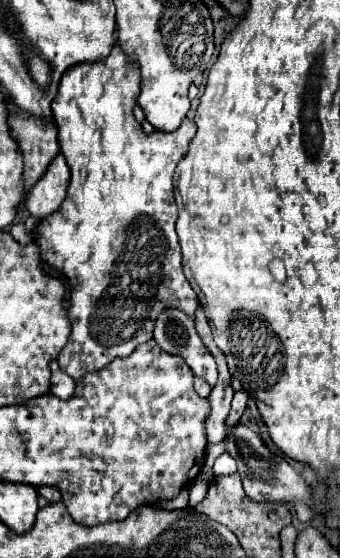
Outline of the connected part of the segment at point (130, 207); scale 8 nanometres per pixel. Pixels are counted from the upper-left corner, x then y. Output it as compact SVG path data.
M115 42L105 60L81 62L69 68L51 104L59 148L71 168L71 184L61 208L39 222L33 238L41 248L43 260L61 270L69 280L71 336L57 362L75 380L103 370L115 358L129 356L139 344L151 340L155 320L165 310L179 308L193 316L199 308L197 294L181 270L181 250L175 234L177 206L173 196L173 172L195 136L195 122L185 118L171 134L145 134L133 116L137 94L139 66Z

